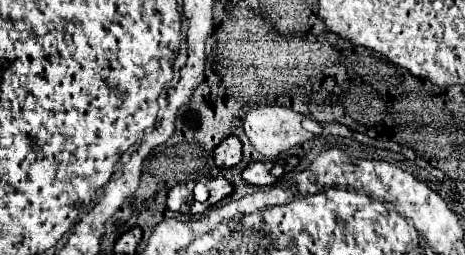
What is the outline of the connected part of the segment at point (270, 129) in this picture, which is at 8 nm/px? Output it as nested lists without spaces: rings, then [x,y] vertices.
[[[283,106],[255,108],[245,118],[245,134],[259,154],[273,160],[281,152],[303,144],[313,134],[303,128],[305,116]]]

